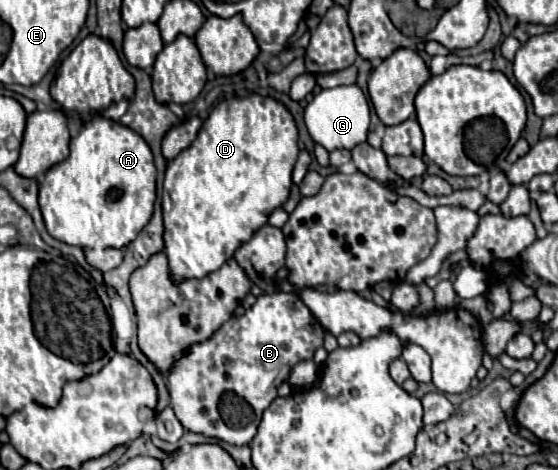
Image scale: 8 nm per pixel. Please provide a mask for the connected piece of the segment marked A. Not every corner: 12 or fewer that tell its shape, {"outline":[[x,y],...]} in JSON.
{"outline":[[92,116],[40,184],[52,238],[128,246],[150,222],[146,140]]}

